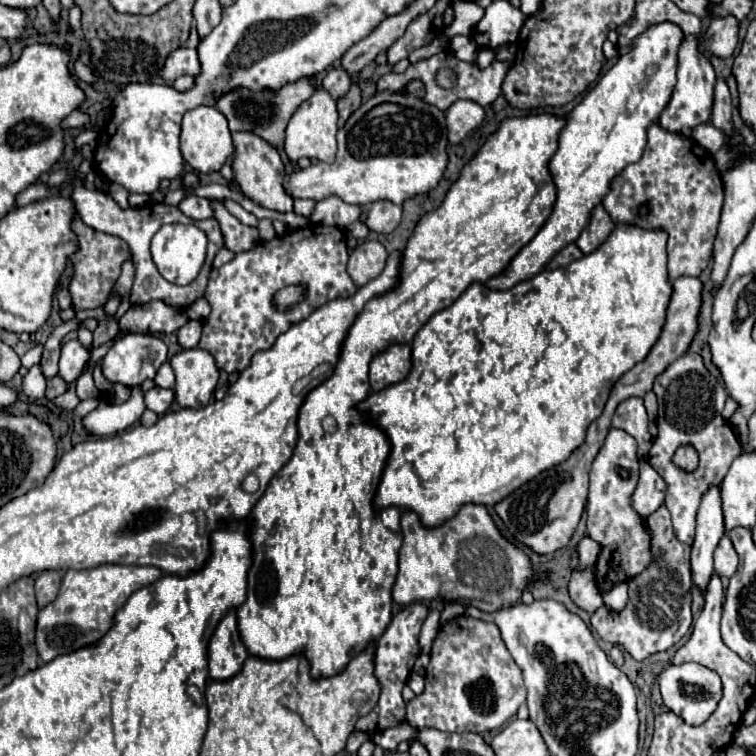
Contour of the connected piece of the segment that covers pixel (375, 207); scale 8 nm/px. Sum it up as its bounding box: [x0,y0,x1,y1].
[365,199,401,233]

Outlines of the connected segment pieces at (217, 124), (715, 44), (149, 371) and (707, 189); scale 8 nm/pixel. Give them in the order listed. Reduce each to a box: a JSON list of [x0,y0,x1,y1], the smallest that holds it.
[[181,105,233,173],[703,17,739,57],[103,333,167,387],[603,123,723,281]]

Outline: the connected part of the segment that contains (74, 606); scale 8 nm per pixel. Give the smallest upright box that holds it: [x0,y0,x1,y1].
[35,565,161,663]

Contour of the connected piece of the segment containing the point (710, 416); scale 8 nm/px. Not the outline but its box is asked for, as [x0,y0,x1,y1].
[649,353,745,545]

